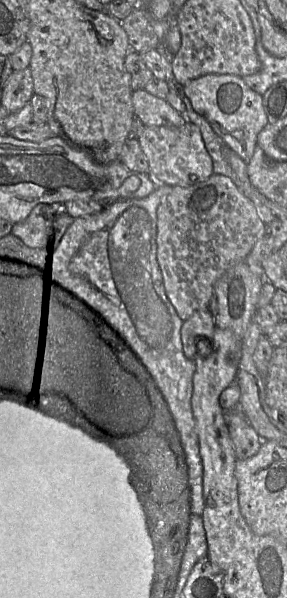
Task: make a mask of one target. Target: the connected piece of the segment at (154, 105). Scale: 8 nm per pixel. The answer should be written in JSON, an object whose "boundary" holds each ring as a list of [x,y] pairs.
{"boundary":[[[143,90],[132,92],[135,117],[147,126],[182,126],[188,120],[178,113],[166,100]]]}

